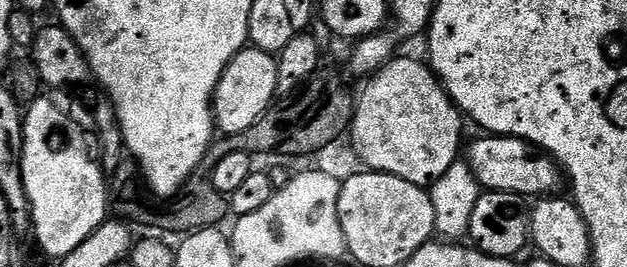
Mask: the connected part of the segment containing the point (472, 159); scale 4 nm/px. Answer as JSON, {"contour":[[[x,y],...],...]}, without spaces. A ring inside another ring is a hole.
{"contour":[[[478,135],[464,153],[465,164],[470,166],[483,190],[491,193],[518,193],[523,199],[542,199],[553,194],[558,184],[563,184],[564,174],[558,162],[538,146],[518,137]]]}

